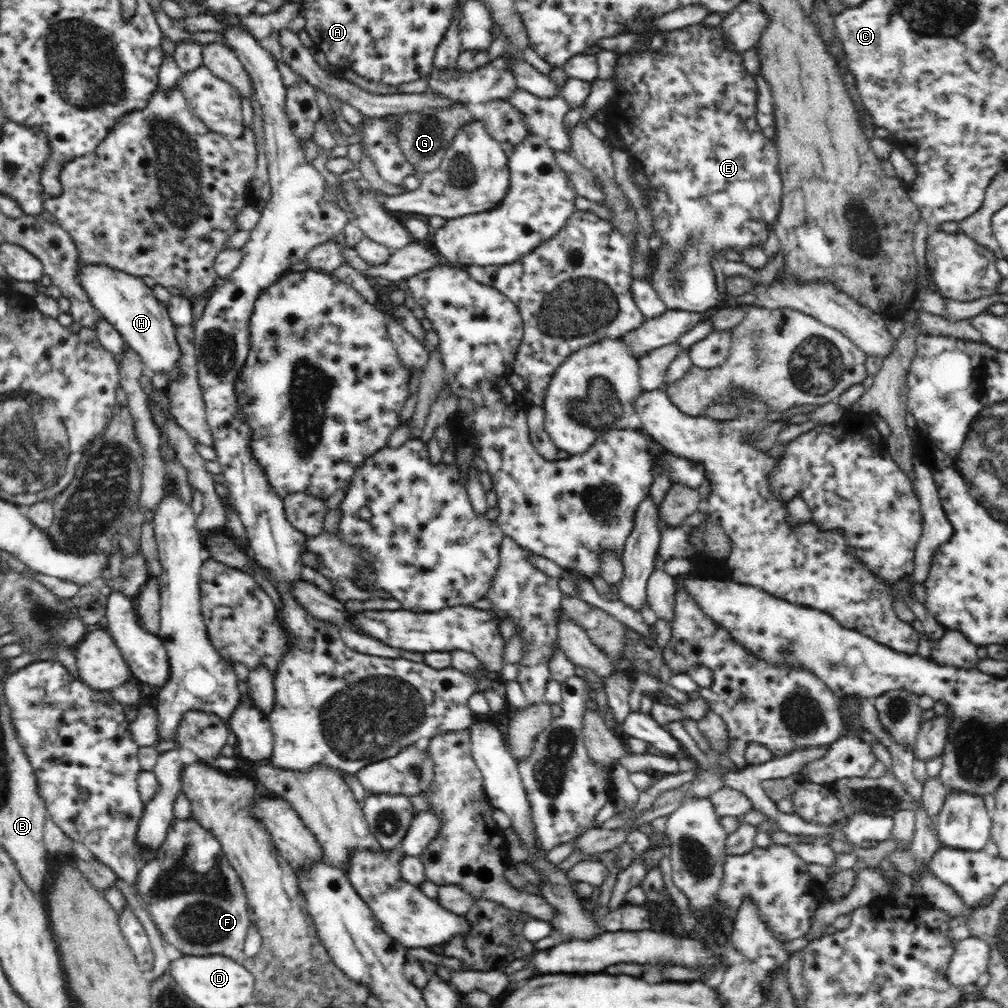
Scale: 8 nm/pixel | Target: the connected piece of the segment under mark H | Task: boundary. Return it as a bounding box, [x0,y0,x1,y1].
[77,260,182,382]

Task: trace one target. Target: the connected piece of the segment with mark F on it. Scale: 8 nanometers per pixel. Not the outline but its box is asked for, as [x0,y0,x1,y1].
[135,818,251,962]

